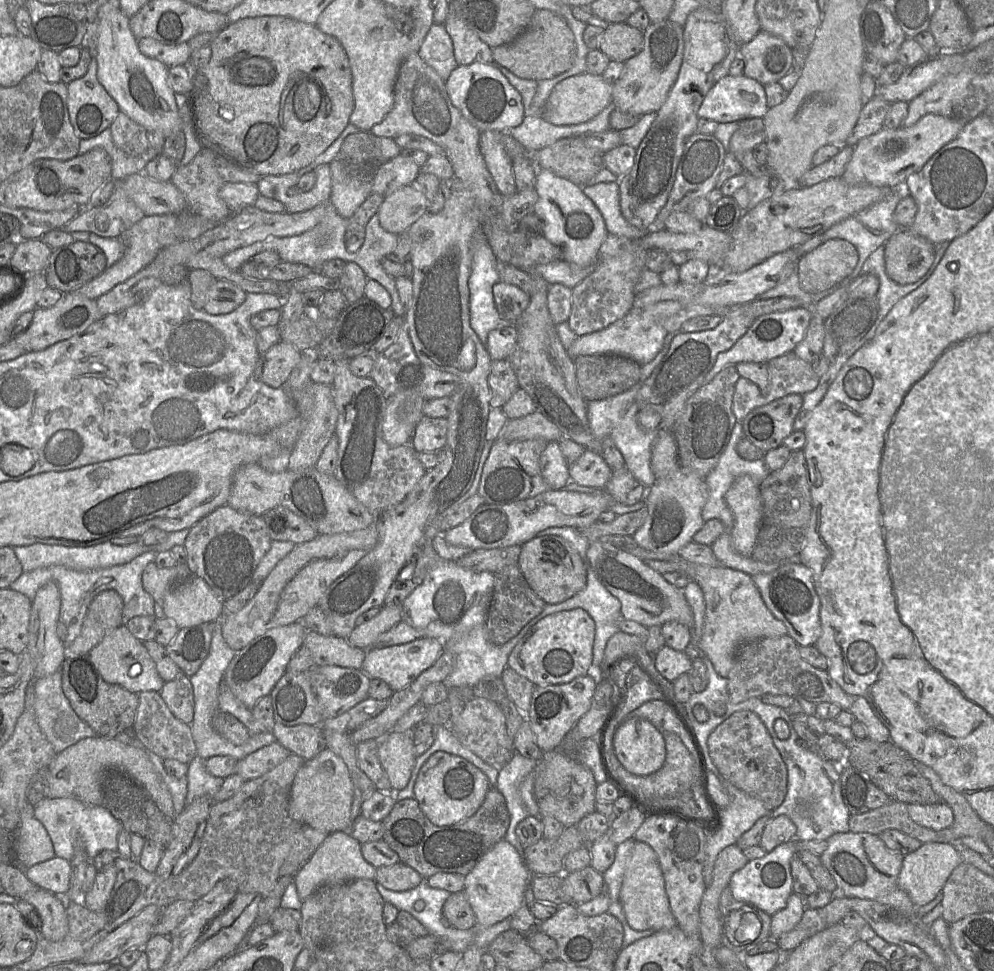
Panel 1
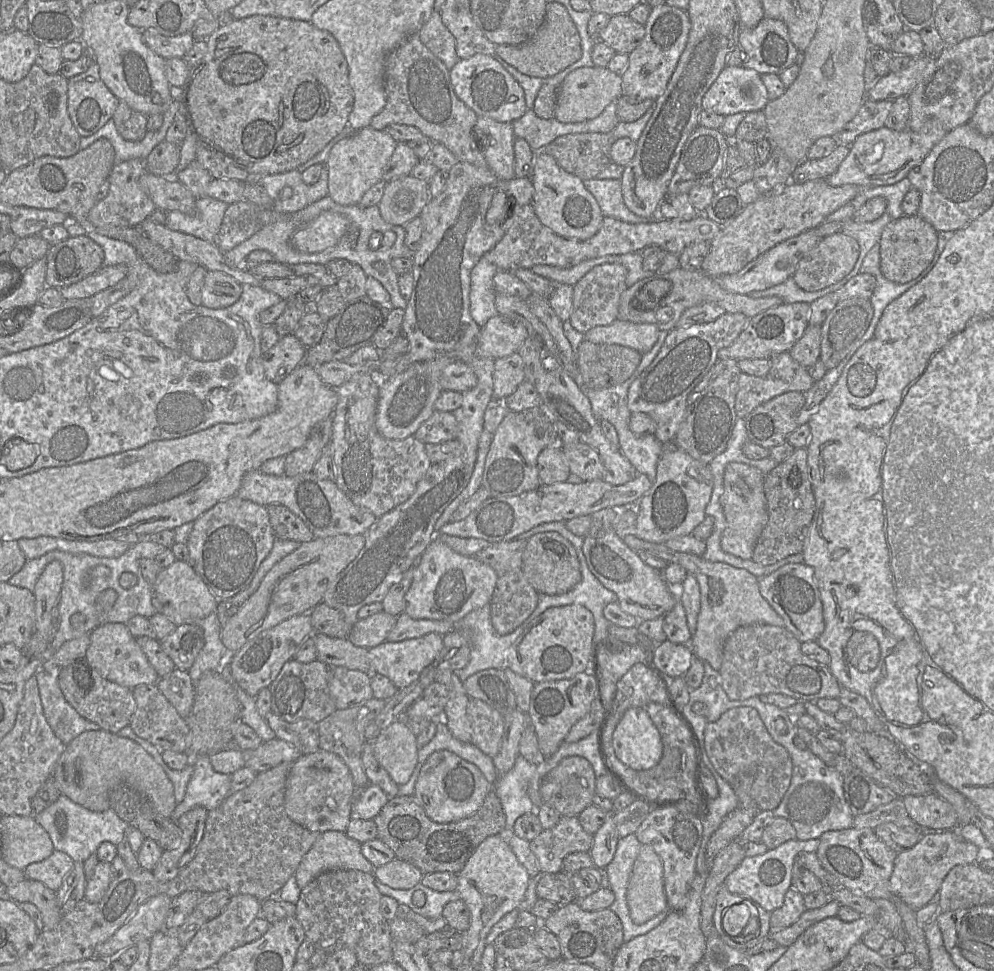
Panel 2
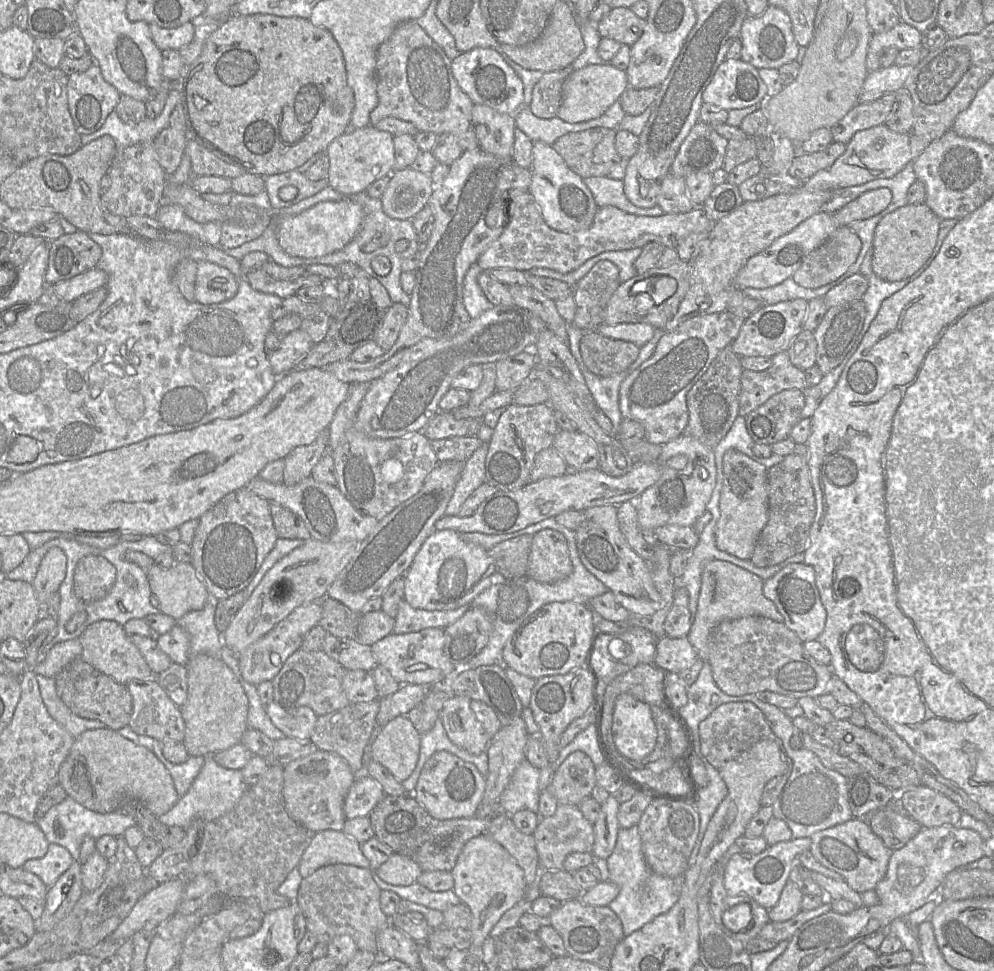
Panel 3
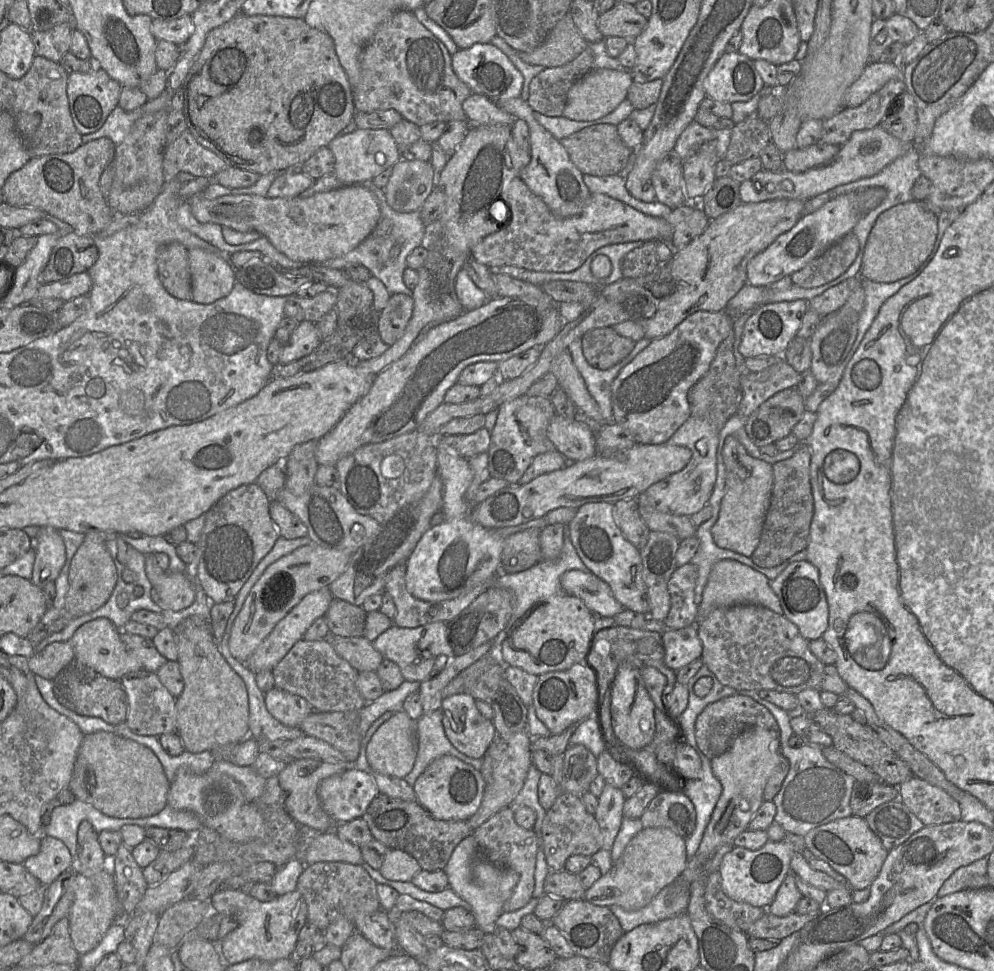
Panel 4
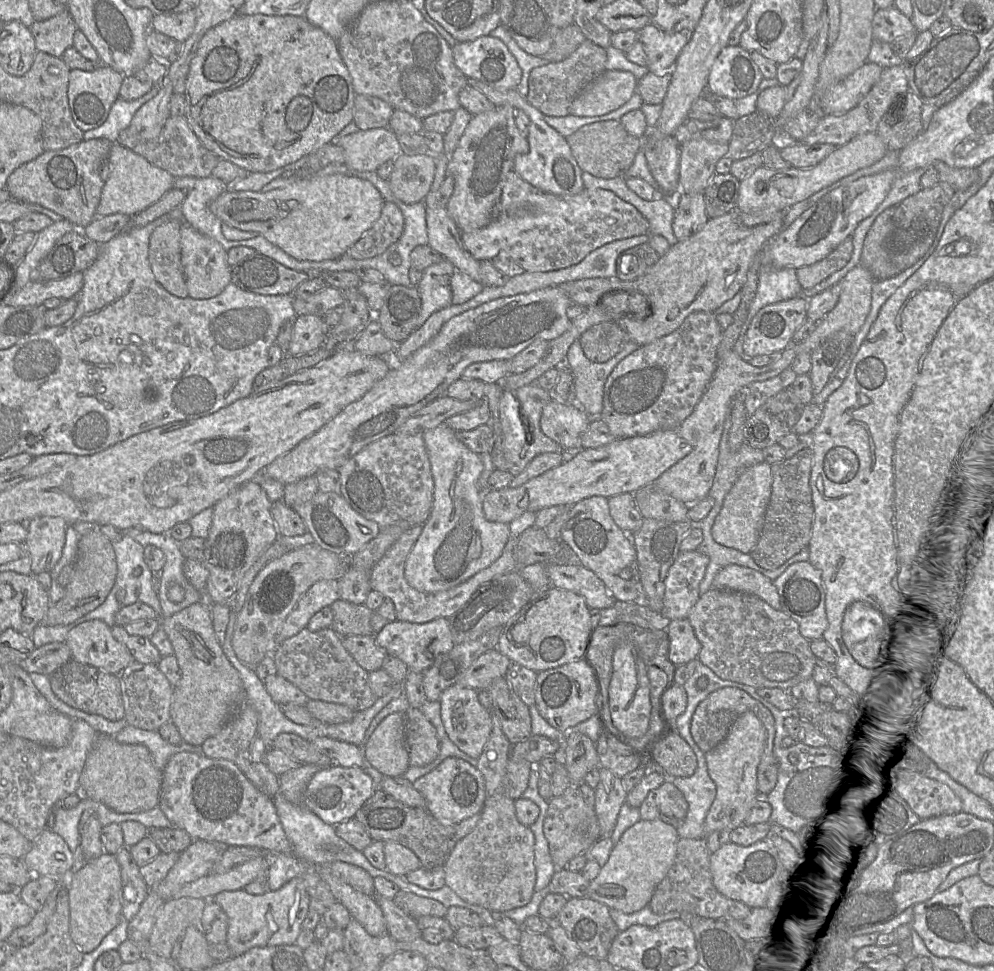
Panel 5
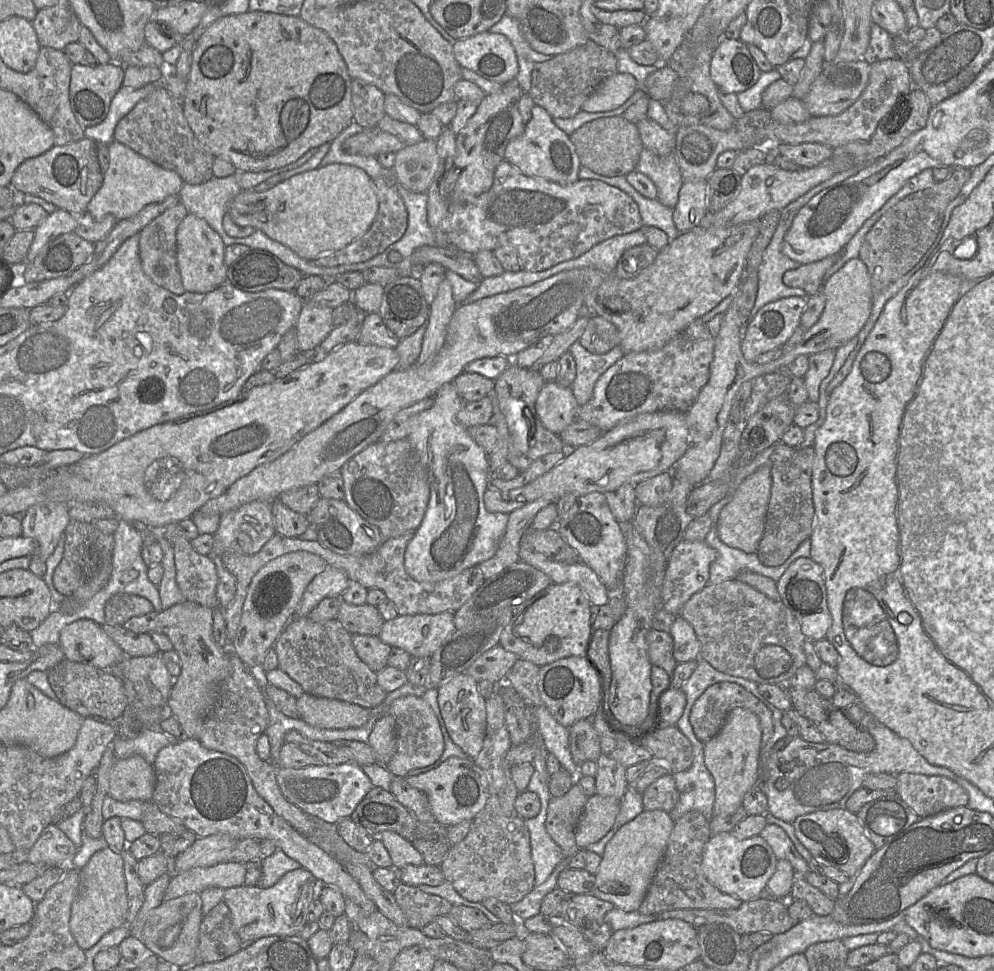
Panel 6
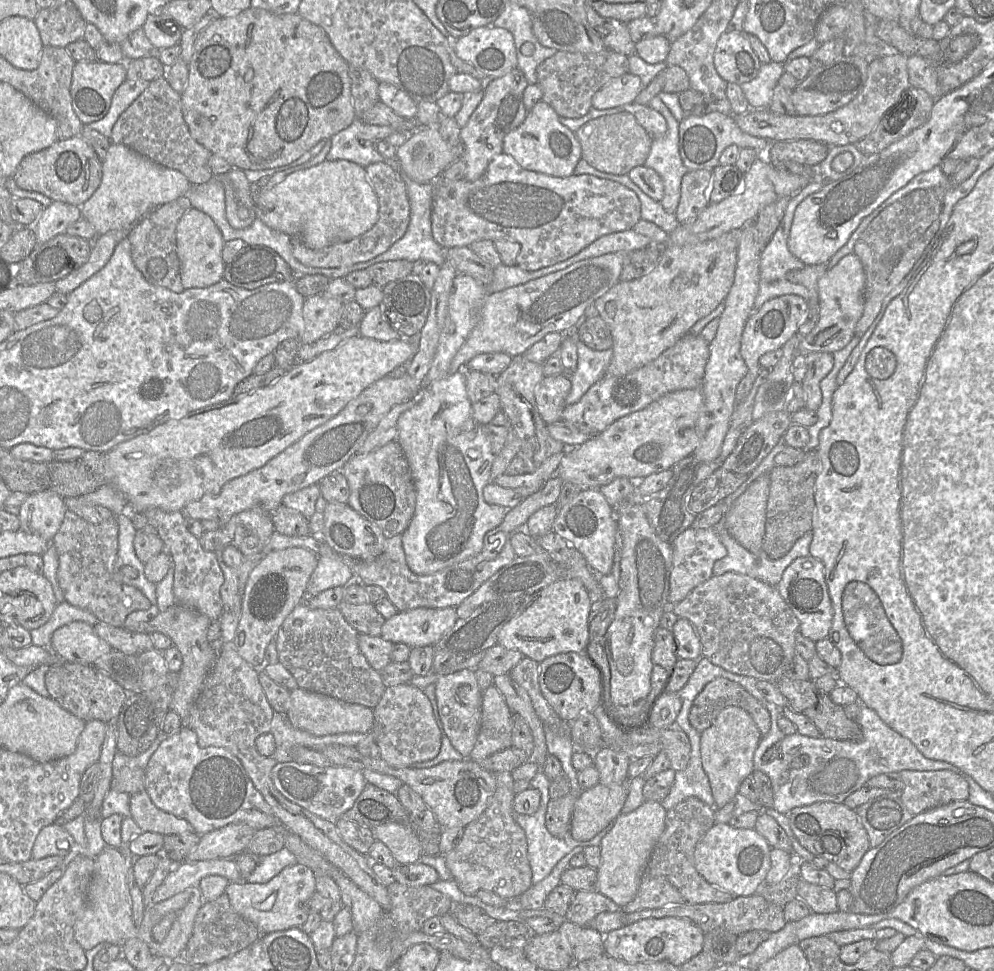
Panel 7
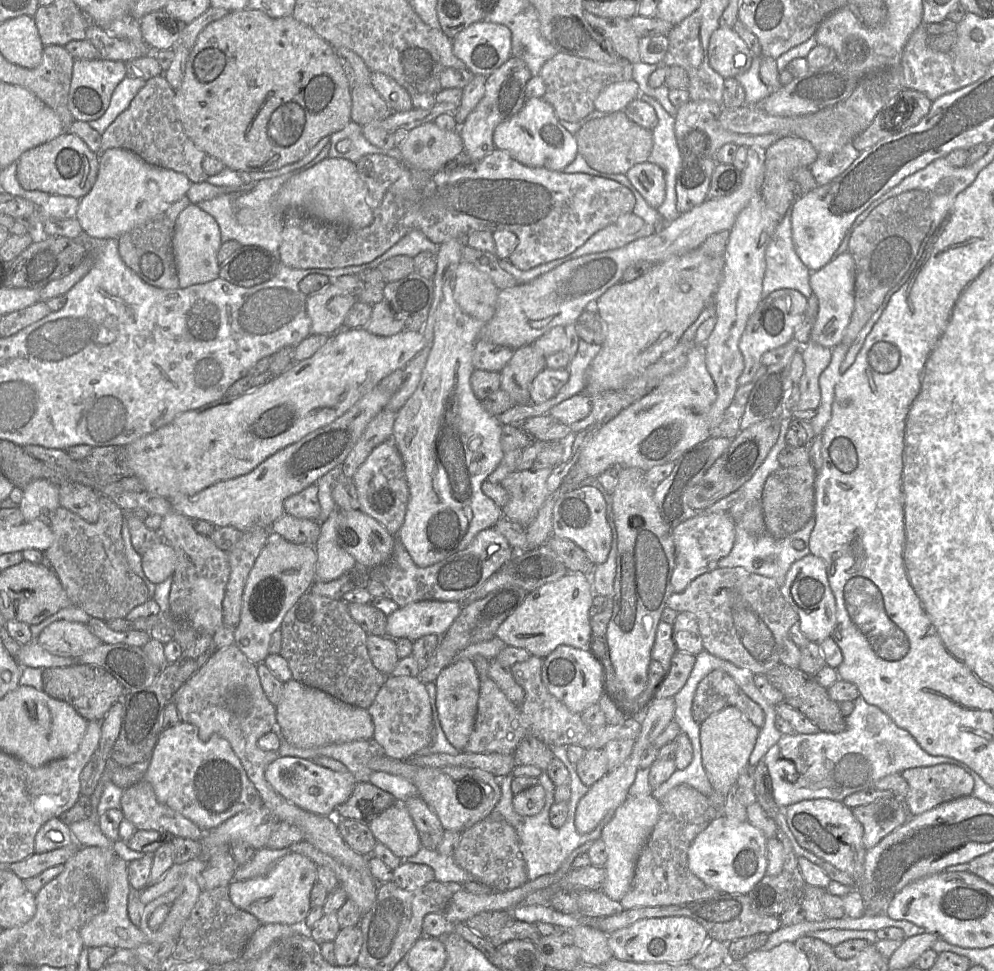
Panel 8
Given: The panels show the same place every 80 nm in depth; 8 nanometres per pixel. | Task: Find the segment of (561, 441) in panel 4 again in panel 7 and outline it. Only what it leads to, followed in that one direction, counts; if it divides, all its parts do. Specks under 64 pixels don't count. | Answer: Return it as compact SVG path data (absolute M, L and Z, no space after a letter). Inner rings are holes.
M559 373L544 376L537 385L534 396L537 410L546 424L562 419L565 400L571 390L570 376Z

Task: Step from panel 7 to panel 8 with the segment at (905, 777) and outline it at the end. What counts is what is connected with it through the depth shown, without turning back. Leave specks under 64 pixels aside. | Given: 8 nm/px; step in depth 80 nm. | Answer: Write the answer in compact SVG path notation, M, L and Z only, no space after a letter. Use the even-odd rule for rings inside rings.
M949 763L909 768L901 774L909 785L903 800L912 816L971 795L974 788L973 777L961 767Z

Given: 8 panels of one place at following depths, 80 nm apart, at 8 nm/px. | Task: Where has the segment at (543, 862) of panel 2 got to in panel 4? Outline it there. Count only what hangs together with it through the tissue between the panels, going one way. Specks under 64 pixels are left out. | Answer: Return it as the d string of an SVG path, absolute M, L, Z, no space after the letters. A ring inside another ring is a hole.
M560 793L552 807L546 811L540 842L551 871L565 870L566 861L572 855L591 857L602 848L601 831L595 816L587 812L580 797L571 793Z

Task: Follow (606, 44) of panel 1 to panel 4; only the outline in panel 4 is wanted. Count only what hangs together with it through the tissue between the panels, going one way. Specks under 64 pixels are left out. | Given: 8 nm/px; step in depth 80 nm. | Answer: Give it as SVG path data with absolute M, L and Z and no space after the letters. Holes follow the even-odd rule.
M616 2L611 9L599 15L597 26L603 37L617 36L632 41L647 26L648 18L641 15L633 4Z

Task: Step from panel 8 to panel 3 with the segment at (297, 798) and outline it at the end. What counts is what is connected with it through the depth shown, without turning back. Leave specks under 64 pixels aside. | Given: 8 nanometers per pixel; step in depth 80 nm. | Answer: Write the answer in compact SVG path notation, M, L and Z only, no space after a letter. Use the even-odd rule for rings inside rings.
M365 773L356 775L343 805L346 819L369 816L375 805L384 797L381 786Z

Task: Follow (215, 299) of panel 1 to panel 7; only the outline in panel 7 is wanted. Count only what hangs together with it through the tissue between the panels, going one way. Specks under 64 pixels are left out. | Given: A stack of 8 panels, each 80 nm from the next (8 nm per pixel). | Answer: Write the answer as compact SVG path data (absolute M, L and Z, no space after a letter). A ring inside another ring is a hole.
M190 207L176 226L176 252L180 263L180 277L184 289L205 288L223 278L225 263L221 258L224 240L212 218Z

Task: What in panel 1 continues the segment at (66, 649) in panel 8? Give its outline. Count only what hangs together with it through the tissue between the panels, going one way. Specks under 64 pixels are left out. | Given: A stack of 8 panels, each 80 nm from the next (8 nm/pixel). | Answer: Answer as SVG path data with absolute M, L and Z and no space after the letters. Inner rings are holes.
M124 624L106 635L89 651L89 655L106 682L120 685L131 692L160 692L165 683L143 641L133 636Z

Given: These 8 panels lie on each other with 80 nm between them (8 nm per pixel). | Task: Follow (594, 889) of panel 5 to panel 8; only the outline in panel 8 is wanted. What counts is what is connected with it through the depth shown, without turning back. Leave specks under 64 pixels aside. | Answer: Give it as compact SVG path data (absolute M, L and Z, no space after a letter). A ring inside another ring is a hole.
M652 795L628 797L603 828L600 839L606 846L607 861L604 865L606 878L602 891L612 900L620 901L629 890L636 862L659 819L659 814L659 801Z

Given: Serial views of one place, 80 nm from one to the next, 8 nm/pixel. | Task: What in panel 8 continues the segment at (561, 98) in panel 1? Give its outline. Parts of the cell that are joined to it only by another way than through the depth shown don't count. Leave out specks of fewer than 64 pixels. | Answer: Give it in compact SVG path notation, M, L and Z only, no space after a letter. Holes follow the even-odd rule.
M635 80L615 82L606 86L599 93L594 101L595 109L607 114L622 111L639 95L639 86Z

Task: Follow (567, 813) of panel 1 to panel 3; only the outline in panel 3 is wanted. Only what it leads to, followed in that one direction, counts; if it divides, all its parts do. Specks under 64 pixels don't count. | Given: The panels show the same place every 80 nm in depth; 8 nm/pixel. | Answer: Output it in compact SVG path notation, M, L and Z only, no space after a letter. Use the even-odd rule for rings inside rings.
M574 751L566 757L554 772L547 790L556 798L558 804L579 806L585 798L591 796L596 784L595 766L591 758L583 751Z

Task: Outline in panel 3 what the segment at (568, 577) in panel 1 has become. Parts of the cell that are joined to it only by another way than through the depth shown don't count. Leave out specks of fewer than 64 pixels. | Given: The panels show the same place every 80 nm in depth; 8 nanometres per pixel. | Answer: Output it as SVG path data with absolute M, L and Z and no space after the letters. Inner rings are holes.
M543 529L533 535L527 577L541 583L552 584L566 579L572 570L567 542L561 532Z

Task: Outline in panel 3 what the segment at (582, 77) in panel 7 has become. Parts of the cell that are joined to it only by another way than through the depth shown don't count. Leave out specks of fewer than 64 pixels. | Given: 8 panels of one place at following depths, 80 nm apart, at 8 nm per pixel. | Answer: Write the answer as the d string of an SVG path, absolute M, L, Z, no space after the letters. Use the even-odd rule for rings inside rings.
M569 65L563 69L543 74L533 87L532 101L529 105L535 116L545 119L557 116L563 83L573 71Z

